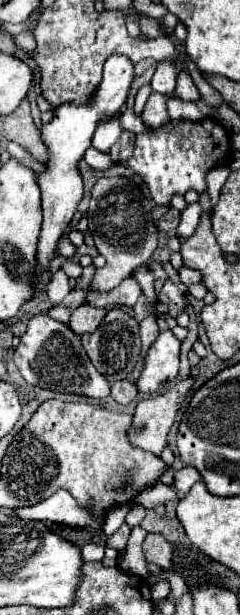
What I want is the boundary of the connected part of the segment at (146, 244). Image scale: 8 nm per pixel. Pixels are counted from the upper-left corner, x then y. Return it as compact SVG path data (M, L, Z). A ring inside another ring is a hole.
M101 178L97 180L87 210L89 230L93 232L99 254L107 258L107 264L95 272L91 280L93 292L109 292L119 286L139 264L149 262L157 248L157 226L151 216L151 206L143 192L127 178Z

